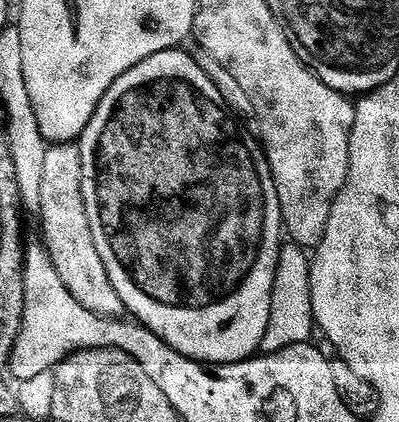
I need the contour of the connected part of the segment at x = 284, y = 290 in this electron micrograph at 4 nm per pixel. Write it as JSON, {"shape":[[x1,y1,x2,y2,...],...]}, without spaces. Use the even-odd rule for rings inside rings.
{"shape":[[287,243,280,248,279,262,273,283,269,327,265,327,265,339,261,339,260,350,264,354,280,353,294,345,306,345,316,332,311,298,311,257,302,245]]}

